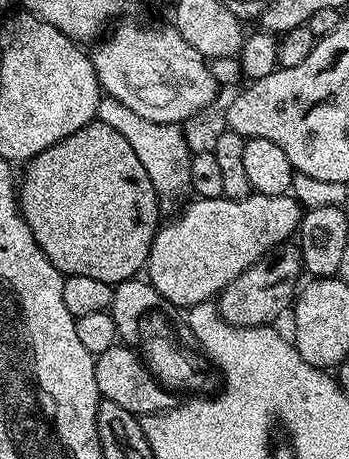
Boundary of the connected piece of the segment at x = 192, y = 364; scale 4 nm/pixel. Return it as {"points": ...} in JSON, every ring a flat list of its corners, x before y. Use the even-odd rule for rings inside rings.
{"points":[[162,295,153,306,145,307,138,316,137,332,132,346,139,352,149,374,162,384,166,391,186,391,189,397,212,397,220,392,223,380,216,365,192,341,193,331,178,324,180,312]]}

